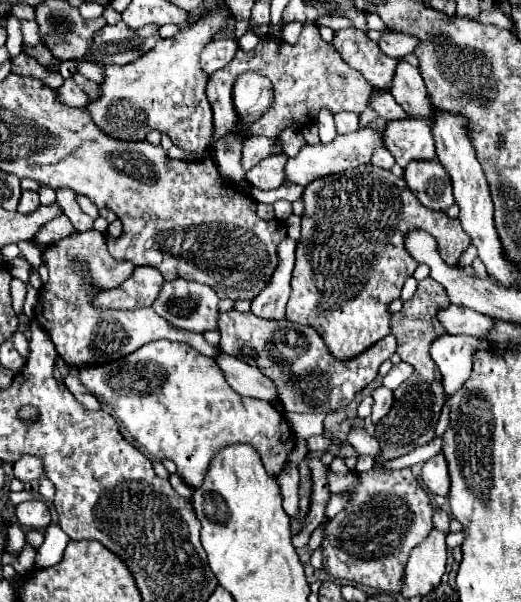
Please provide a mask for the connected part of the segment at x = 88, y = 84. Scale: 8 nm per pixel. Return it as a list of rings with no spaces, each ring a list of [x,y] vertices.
[[[80,74],[74,76],[74,82],[76,82],[76,84],[90,96],[90,100],[96,100],[96,98],[100,96],[100,84],[96,84],[96,82],[92,82],[92,80],[80,76]]]

